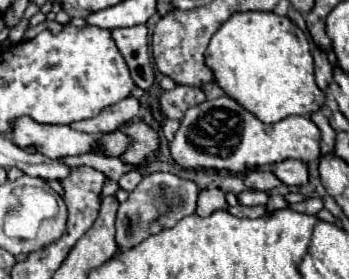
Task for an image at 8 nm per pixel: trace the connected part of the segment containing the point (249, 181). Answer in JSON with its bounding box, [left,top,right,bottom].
[243,171,281,191]

